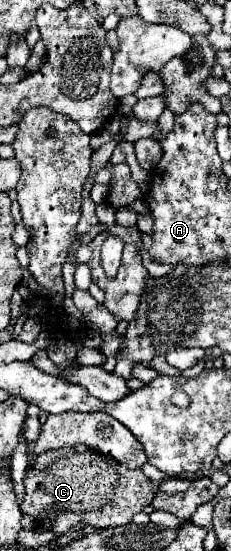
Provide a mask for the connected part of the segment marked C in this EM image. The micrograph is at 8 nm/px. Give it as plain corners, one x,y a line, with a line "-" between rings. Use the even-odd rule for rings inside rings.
77,445
73,449
57,449
35,457
35,465
26,472
23,481
27,495
24,495
21,509
35,521
59,515
59,519
53,521
53,531
57,535
67,533
71,525
83,521
95,529
131,523
131,517
143,511
159,491
177,493
185,491
191,483
187,479
169,477
159,489
143,475
141,469
125,469
121,463
115,463
107,455
99,455
85,445
-
91,473
99,473
99,481
91,481

